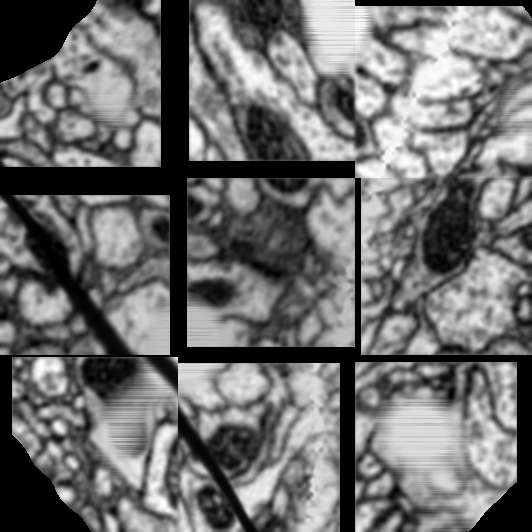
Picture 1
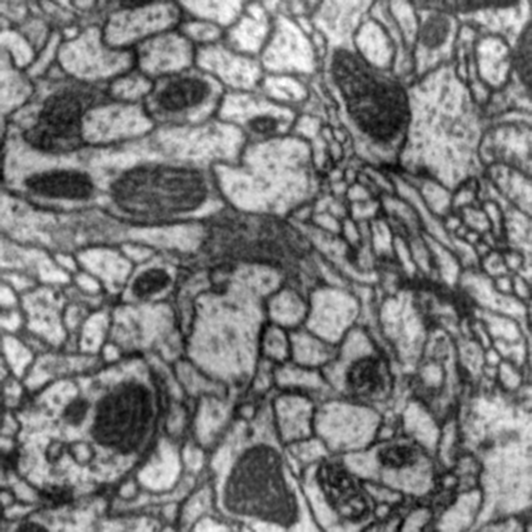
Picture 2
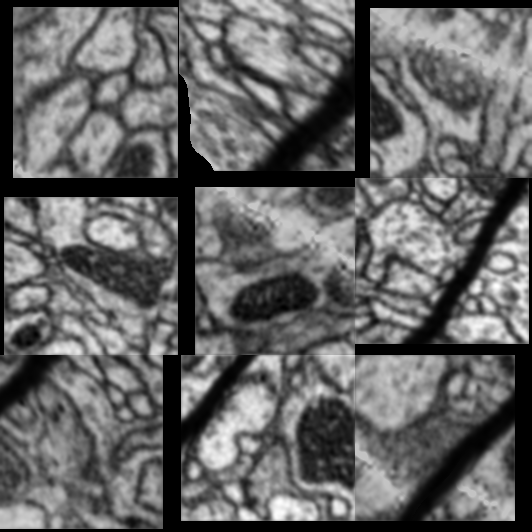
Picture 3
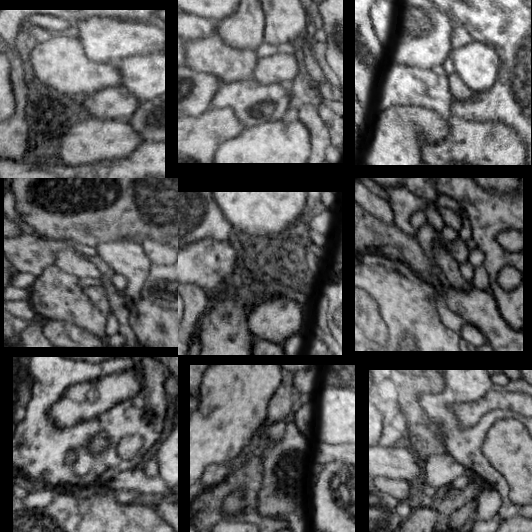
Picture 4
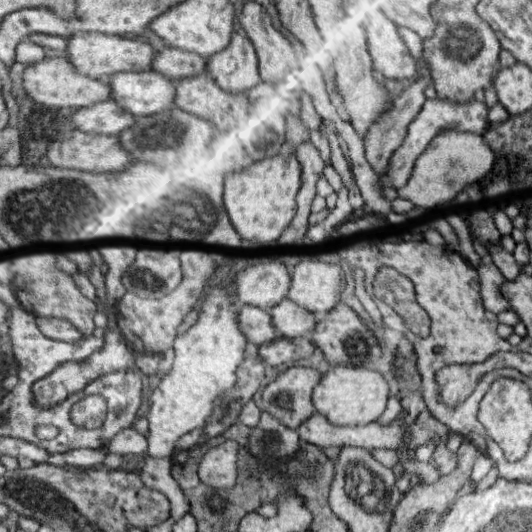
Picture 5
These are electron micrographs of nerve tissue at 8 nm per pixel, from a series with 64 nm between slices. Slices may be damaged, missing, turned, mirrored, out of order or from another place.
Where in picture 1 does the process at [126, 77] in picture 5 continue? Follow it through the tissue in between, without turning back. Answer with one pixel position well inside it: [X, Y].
[365, 97]

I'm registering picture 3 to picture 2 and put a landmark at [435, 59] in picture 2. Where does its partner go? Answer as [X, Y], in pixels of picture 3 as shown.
[386, 191]

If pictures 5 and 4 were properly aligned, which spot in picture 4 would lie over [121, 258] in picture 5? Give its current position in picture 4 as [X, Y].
[133, 273]

